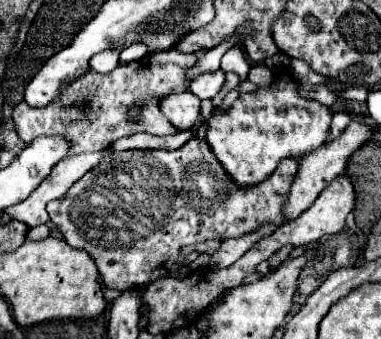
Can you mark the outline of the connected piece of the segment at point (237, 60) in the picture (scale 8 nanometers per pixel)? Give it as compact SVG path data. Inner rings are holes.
M231 46L223 56L221 56L221 70L223 72L237 72L239 78L247 78L251 66L249 60L245 58L245 52L239 46Z

